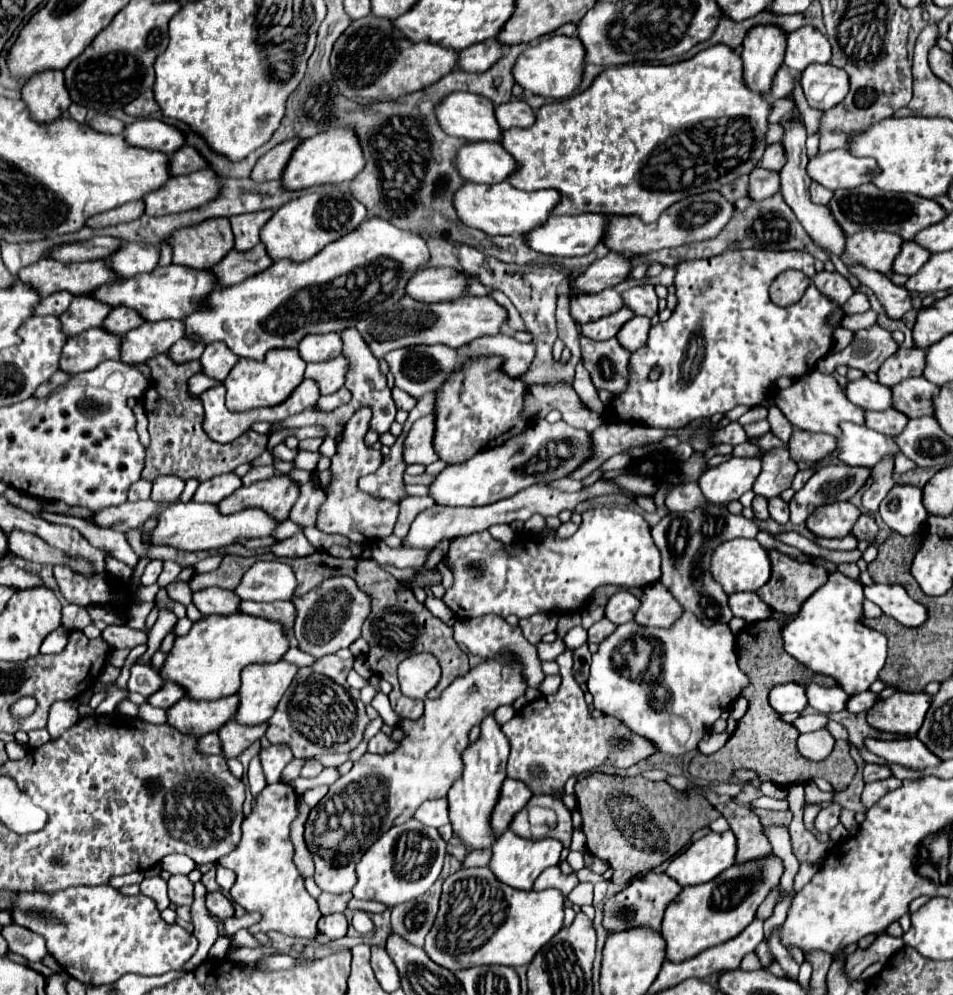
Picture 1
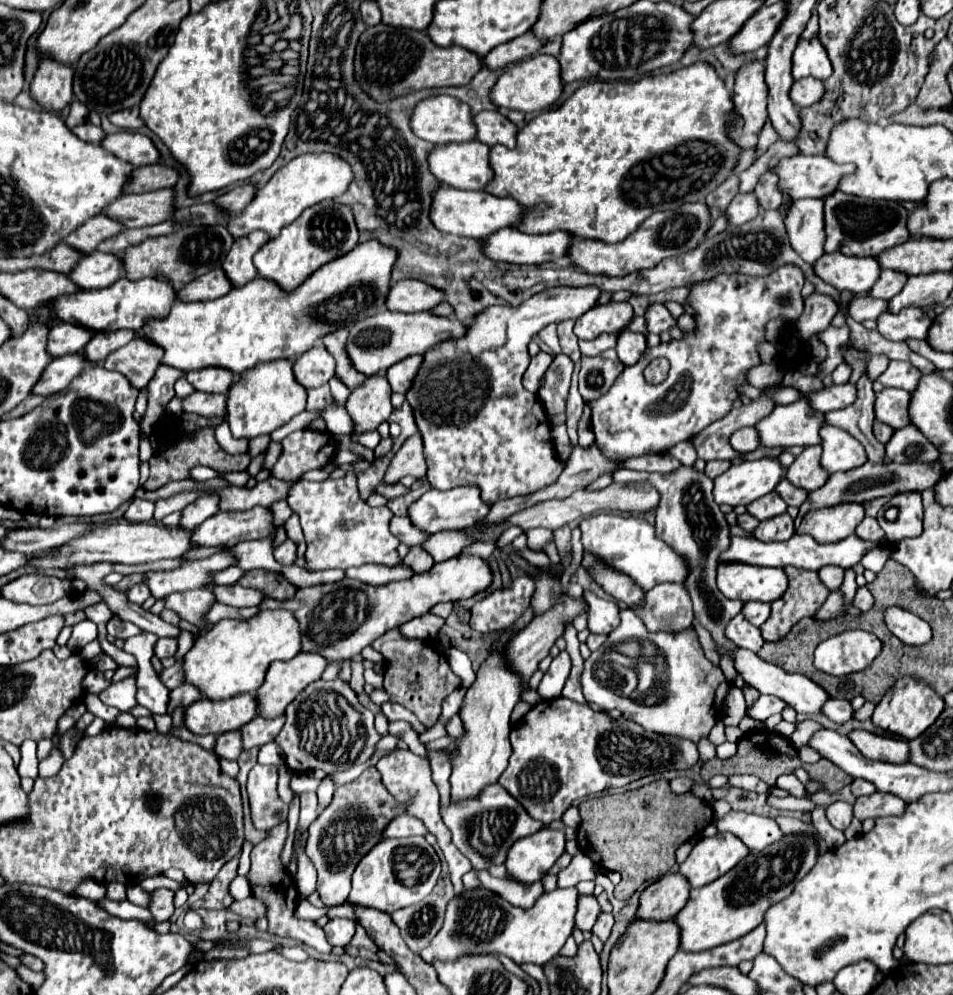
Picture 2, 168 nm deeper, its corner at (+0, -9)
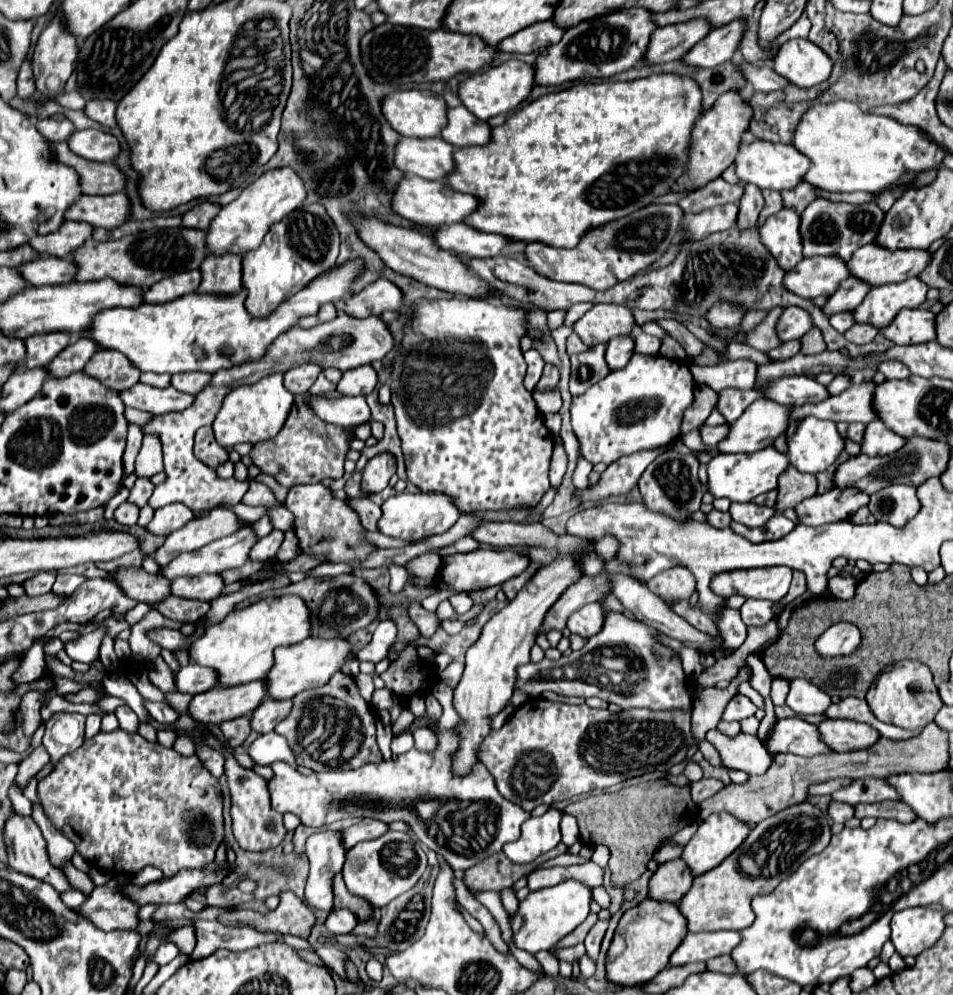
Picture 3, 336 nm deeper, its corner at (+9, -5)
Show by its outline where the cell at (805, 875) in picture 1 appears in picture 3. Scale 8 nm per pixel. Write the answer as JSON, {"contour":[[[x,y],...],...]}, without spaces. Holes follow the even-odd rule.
{"contour":[[[714,931],[714,933],[688,933],[678,949],[670,955],[670,965],[686,965],[694,961],[708,961],[718,955],[732,953],[742,939],[740,931]]]}

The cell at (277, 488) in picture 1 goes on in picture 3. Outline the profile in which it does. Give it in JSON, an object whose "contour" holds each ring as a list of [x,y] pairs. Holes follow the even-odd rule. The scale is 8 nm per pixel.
{"contour":[[[224,507],[212,509],[208,515],[196,517],[184,527],[180,527],[178,531],[174,531],[172,535],[168,535],[166,543],[154,553],[156,563],[166,565],[180,553],[196,551],[220,537],[228,537],[236,533],[242,525],[244,521],[234,511]]]}

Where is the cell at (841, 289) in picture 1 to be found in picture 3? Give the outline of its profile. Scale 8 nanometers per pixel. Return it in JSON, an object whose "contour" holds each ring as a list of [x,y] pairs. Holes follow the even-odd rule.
{"contour":[[[786,307],[780,321],[778,321],[778,337],[782,341],[800,339],[812,329],[812,317],[806,309],[800,307]]]}

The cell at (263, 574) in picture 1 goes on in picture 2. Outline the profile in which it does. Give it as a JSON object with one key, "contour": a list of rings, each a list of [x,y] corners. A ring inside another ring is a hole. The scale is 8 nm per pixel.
{"contour":[[[235,583],[235,585],[215,585],[213,595],[215,595],[217,603],[231,605],[231,607],[251,607],[251,605],[259,605],[265,599],[265,595],[261,595],[261,591],[245,589],[239,583]]]}

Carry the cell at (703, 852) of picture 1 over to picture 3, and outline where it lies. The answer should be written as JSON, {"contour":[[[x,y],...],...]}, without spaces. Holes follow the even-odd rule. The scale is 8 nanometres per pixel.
{"contour":[[[730,813],[710,815],[700,823],[698,831],[684,847],[682,859],[690,867],[692,875],[698,877],[718,867],[730,853],[734,853],[748,833],[750,827]]]}

